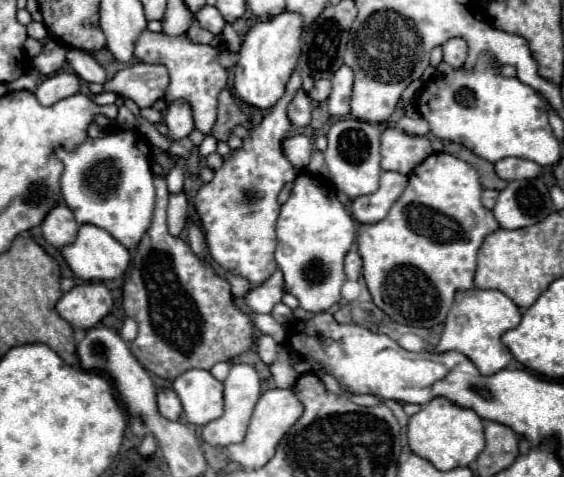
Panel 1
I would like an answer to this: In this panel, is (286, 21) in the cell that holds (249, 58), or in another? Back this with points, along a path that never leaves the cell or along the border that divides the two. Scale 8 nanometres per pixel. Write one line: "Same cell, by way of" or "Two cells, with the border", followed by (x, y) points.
Same cell, by way of (255, 42)

